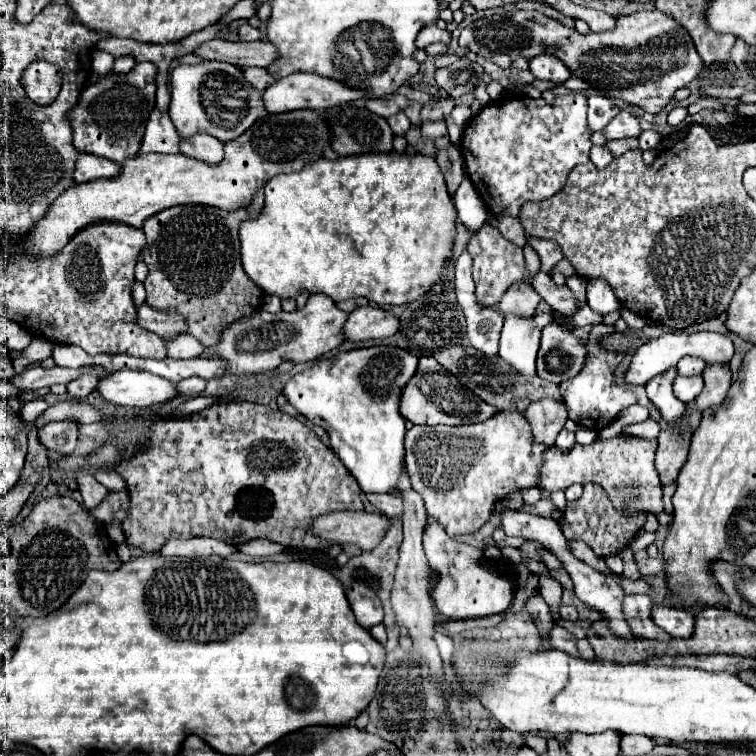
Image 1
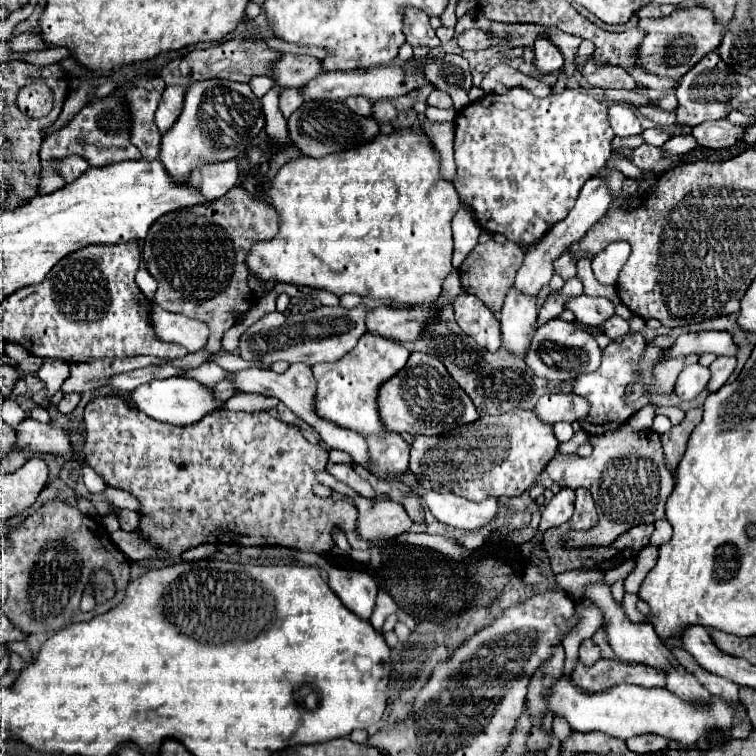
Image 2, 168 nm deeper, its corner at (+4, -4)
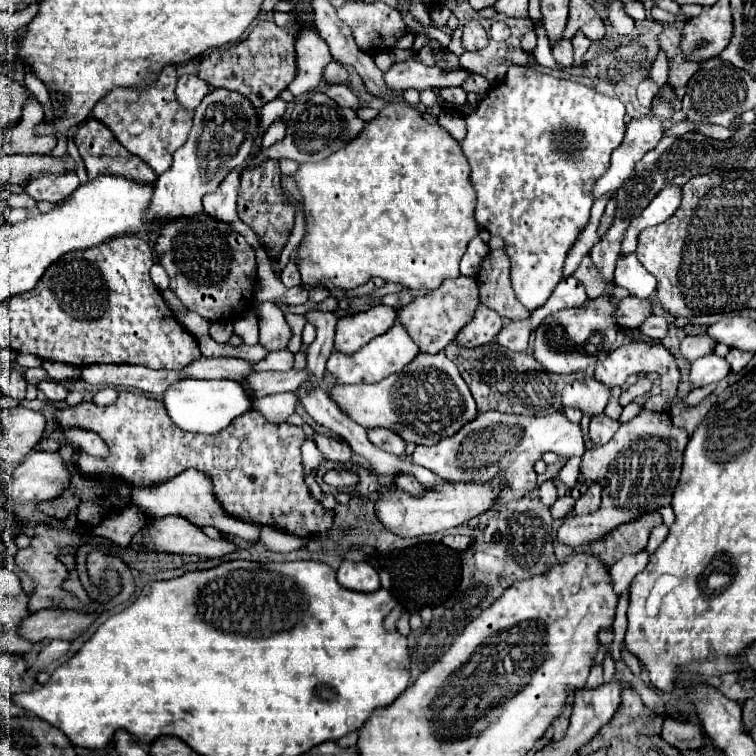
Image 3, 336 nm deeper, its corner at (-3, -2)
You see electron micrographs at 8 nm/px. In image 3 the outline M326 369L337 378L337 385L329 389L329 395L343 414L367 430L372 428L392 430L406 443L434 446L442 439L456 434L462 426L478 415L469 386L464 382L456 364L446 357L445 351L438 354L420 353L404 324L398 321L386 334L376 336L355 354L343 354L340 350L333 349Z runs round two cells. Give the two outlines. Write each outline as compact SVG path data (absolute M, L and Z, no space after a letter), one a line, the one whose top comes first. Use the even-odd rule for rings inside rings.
M397 321L386 334L376 336L355 354L343 354L340 350L333 349L330 359L327 361L326 369L333 377L337 378L337 385L376 383L384 380L388 375L400 372L419 353L420 349L412 337L408 335L404 324Z
M444 350L438 354L419 353L400 372L388 375L380 382L334 385L329 389L329 395L343 414L367 430L386 428L398 434L406 443L423 446L439 444L442 439L453 436L478 415L469 386L464 382L456 364L446 357Z

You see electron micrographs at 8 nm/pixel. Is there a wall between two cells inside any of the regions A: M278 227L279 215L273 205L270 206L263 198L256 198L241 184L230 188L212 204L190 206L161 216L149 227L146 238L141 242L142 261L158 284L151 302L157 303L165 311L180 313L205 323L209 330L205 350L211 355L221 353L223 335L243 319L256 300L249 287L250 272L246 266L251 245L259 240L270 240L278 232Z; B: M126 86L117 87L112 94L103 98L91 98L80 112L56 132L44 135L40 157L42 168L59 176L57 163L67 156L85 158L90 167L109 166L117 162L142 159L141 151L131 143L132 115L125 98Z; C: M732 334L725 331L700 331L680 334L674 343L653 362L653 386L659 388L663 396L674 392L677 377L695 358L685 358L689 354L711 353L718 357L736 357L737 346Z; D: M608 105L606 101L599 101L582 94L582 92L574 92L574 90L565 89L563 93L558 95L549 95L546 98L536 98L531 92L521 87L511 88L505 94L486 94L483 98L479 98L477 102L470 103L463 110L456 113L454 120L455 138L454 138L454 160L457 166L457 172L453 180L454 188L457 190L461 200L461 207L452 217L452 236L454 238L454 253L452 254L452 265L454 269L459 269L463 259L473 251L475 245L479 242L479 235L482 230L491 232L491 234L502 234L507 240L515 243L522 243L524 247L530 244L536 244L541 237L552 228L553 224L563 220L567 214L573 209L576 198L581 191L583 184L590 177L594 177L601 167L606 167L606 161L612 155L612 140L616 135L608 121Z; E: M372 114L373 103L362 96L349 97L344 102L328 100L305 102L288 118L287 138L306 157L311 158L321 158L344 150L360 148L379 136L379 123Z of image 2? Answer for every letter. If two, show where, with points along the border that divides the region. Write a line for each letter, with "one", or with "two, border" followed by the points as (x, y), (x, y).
A: one
B: one
C: two, border (684, 357), (663, 359), (655, 367)
D: two, border (462, 205), (466, 206), (473, 213), (473, 218), (482, 229)
E: two, border (344, 102), (359, 115), (371, 117)

